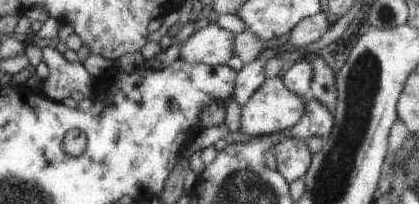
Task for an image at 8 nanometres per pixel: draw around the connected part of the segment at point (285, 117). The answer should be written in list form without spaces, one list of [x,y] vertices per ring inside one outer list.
[[[280,75],[266,78],[258,89],[241,105],[241,118],[237,131],[249,135],[251,138],[279,132],[294,125],[305,112],[306,98],[300,97],[284,85]]]

